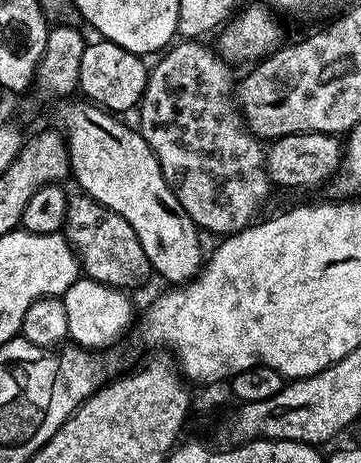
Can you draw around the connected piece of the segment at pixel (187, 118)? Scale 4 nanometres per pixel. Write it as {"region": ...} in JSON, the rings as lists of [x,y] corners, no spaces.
{"region":[[[180,40],[169,45],[155,59],[156,66],[154,62],[149,69],[144,97],[138,107],[138,129],[156,153],[170,188],[178,196],[178,204],[182,204],[192,223],[201,231],[227,236],[245,230],[257,221],[256,213],[263,208],[268,193],[274,190],[274,183],[268,177],[265,147],[248,129],[248,123],[236,105],[233,67],[211,45],[204,44],[200,40]]]}

